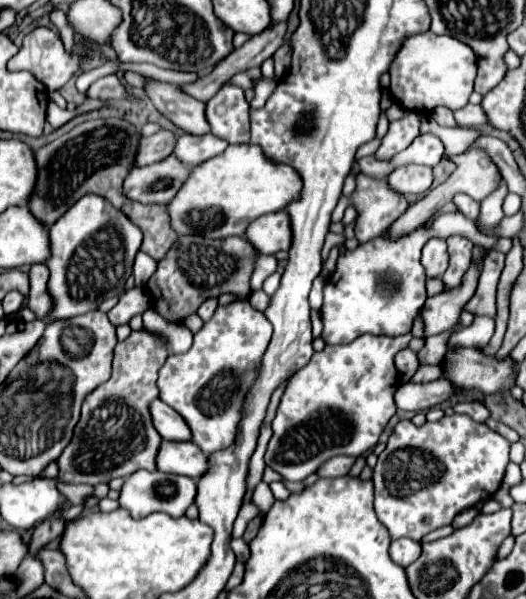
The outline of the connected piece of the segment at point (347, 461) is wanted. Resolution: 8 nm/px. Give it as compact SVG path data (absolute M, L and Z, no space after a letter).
M345 455L334 456L332 459L328 459L326 463L322 463L316 473L318 473L318 477L344 476L348 474L355 460L356 458Z

